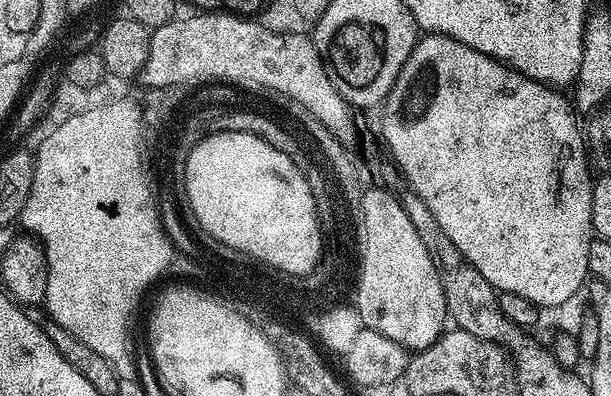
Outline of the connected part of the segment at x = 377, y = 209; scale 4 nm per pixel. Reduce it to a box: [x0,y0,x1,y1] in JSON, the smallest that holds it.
[355,190,446,353]

